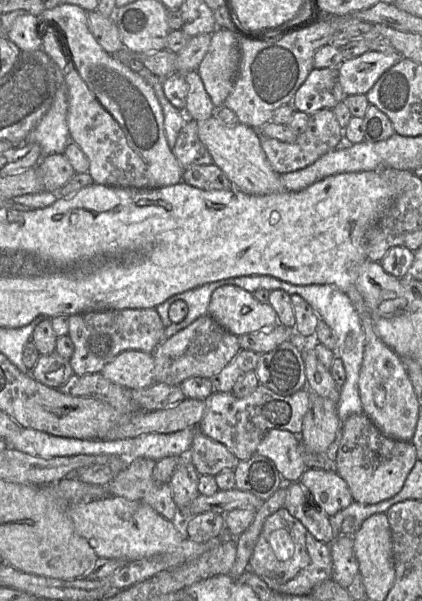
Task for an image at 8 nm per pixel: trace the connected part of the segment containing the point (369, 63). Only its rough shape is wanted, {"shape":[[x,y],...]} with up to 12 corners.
{"shape":[[368,51],[338,67],[346,96],[361,95],[403,57]]}

